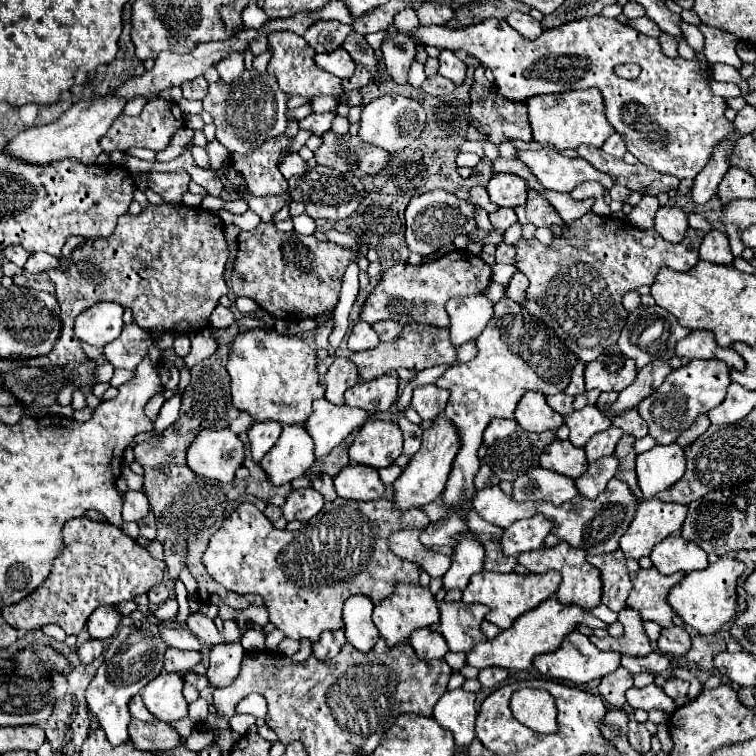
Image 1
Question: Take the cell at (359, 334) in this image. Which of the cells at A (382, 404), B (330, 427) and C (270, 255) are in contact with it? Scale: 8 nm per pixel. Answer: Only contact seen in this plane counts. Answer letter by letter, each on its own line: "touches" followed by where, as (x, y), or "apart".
A: apart
B: apart
C: apart

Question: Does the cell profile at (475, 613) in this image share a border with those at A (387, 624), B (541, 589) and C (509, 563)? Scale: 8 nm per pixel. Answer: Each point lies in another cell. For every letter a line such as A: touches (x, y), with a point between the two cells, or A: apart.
A: touches (439, 615)
B: touches (477, 603)
C: apart

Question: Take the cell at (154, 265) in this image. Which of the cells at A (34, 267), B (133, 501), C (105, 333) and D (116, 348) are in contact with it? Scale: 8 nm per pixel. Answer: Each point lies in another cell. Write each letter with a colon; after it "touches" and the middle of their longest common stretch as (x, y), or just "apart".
A: touches (55, 268)
B: apart
C: touches (88, 308)
D: touches (141, 326)

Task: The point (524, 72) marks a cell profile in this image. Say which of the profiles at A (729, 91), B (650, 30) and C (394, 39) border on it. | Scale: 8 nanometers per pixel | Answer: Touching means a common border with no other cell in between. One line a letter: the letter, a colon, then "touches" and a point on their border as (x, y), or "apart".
A: touches (710, 87)
B: touches (642, 32)
C: touches (411, 38)

